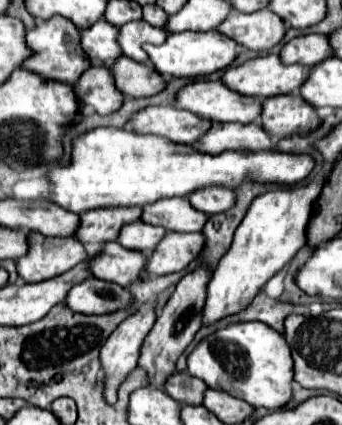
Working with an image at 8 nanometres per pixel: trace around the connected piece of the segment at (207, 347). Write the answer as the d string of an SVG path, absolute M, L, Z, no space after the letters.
M229 323L227 327L207 335L187 357L187 373L203 379L213 389L247 401L253 407L279 409L291 399L291 349L281 333L263 323Z

